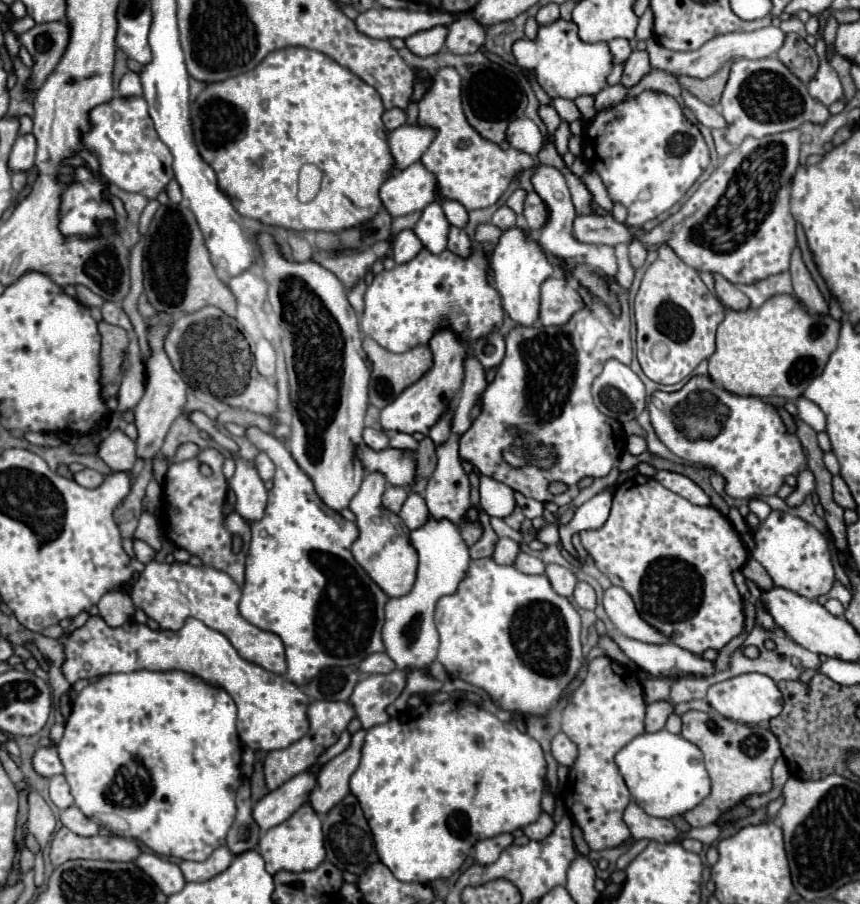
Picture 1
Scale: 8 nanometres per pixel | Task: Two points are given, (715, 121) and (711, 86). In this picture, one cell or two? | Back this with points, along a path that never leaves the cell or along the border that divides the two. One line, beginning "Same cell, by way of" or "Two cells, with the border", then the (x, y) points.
Two cells, with the border (682, 89), (687, 89), (692, 95), (698, 96), (698, 99), (701, 99), (704, 103), (718, 109)

